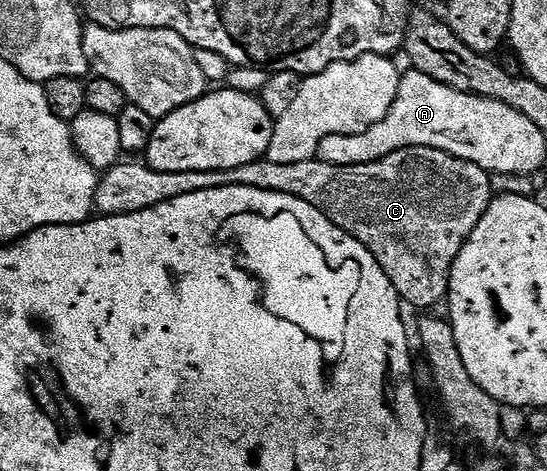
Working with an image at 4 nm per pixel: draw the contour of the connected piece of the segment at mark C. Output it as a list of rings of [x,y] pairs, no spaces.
[[[401,148],[376,162],[356,166],[332,166],[317,158],[304,162],[272,162],[263,158],[248,166],[223,172],[201,172],[200,170],[165,172],[151,168],[145,162],[139,162],[139,164],[119,162],[113,168],[107,168],[101,173],[94,207],[103,216],[136,214],[140,210],[160,206],[172,198],[180,198],[184,194],[223,188],[233,184],[288,194],[292,198],[300,198],[316,206],[316,210],[320,210],[332,223],[340,226],[340,230],[344,230],[352,238],[361,242],[376,258],[384,274],[388,274],[392,286],[409,307],[411,304],[414,308],[424,308],[420,310],[430,310],[433,309],[430,308],[433,304],[438,304],[441,300],[443,303],[447,299],[452,266],[464,242],[472,234],[472,230],[478,225],[480,218],[490,205],[492,199],[490,180],[492,181],[491,173],[484,171],[480,165],[468,162],[464,158],[456,158],[444,150],[435,148]]]

